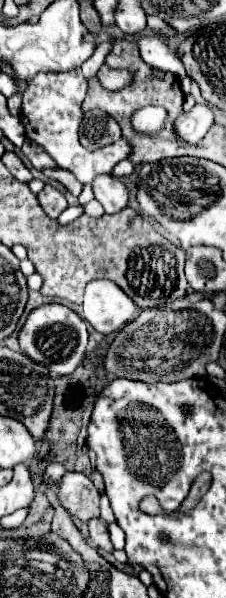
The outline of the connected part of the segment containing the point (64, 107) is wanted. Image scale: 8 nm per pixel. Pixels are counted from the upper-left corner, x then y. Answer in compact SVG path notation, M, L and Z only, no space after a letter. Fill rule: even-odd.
M70 69L66 73L40 73L28 81L28 89L22 95L22 113L20 119L26 127L26 137L40 145L62 169L68 169L76 175L80 183L90 183L100 173L112 173L112 167L126 159L132 151L124 139L118 143L106 145L104 149L88 153L78 141L78 117L82 117L82 101L86 95L86 79L80 69Z

